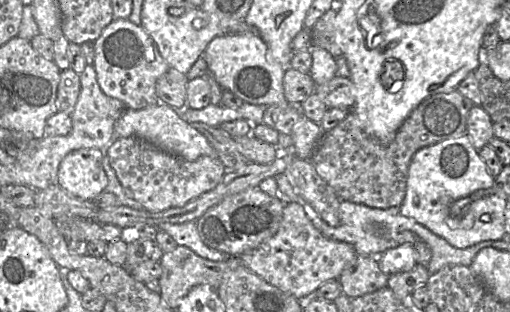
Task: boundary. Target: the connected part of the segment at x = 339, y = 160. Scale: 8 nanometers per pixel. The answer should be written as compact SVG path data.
M456 90L432 94L408 113L389 144L382 144L369 134L356 113L349 109L347 116L337 126L323 133L309 161L340 200L364 204L372 208L387 209L392 206L399 208L405 198L408 167L413 155L423 147L467 135L467 116L473 106L471 100Z

